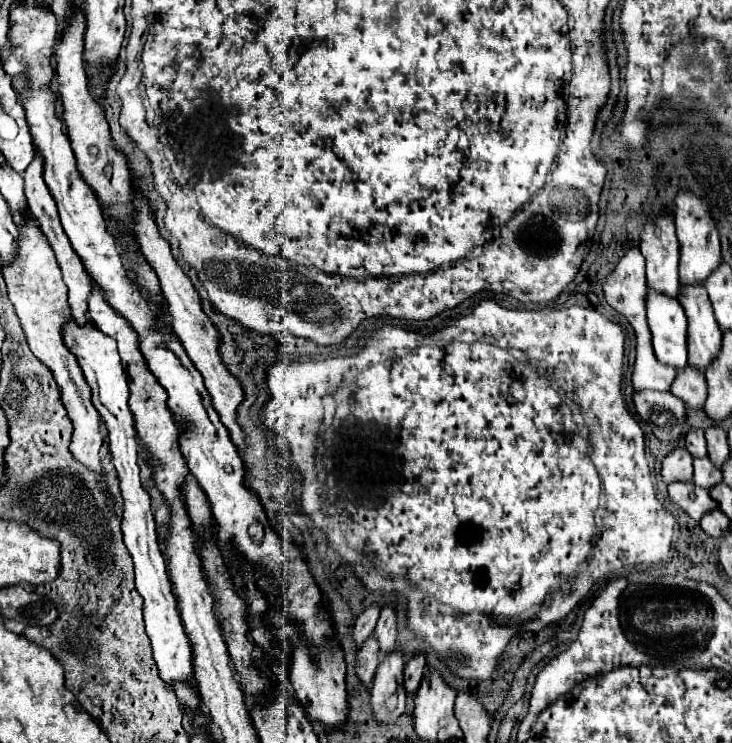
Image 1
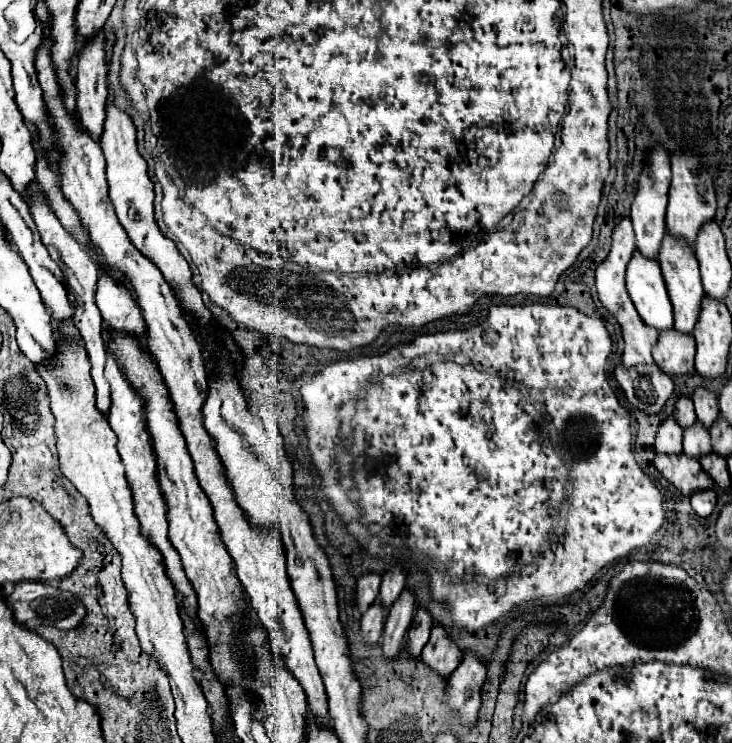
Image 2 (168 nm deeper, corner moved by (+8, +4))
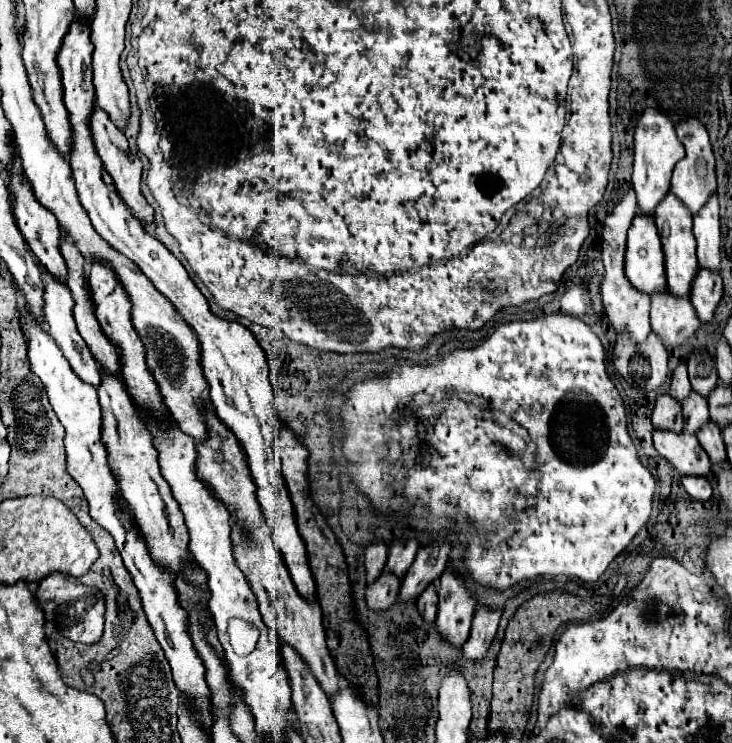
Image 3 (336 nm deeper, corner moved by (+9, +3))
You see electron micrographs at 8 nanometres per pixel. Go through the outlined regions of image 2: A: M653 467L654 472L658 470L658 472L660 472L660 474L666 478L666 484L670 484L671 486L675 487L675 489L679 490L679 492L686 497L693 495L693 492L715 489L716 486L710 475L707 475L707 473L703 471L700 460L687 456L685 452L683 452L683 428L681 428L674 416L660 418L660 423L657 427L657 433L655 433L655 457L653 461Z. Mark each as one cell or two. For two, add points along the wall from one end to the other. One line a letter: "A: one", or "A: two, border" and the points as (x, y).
A: two, border (682, 450), (679, 454), (655, 455)

